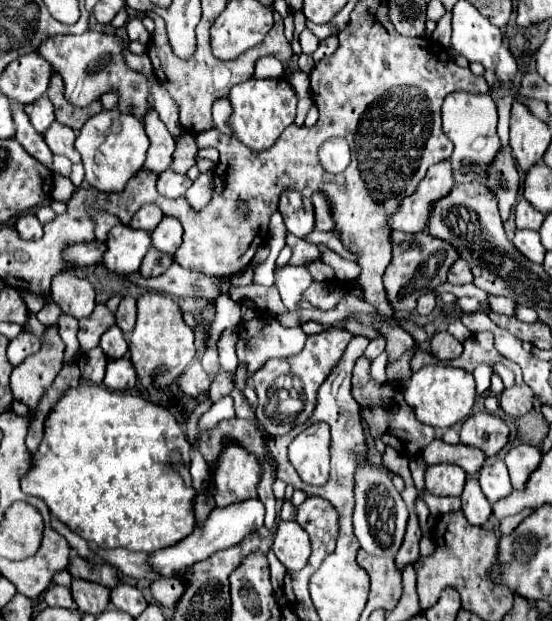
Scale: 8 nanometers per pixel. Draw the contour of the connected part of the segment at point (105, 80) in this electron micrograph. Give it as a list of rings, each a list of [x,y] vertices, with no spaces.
[[[86,31],[82,35],[54,35],[42,43],[38,53],[52,63],[52,67],[62,75],[64,79],[64,95],[70,103],[76,107],[86,107],[92,101],[100,99],[106,91],[116,91],[120,95],[118,109],[122,113],[134,115],[136,119],[144,121],[146,113],[152,109],[150,105],[150,83],[148,79],[130,69],[124,59],[124,49],[128,43],[116,35],[114,31],[102,33],[102,31]]]

